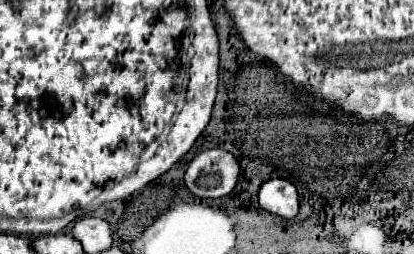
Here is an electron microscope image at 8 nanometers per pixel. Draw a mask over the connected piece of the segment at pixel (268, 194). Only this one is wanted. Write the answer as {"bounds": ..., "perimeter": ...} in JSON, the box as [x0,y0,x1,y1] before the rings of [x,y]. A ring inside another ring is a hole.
{"bounds":[259,178,299,218],"perimeter":[[[271,178],[259,188],[259,206],[281,218],[295,218],[299,210],[297,188],[285,178]]]}

